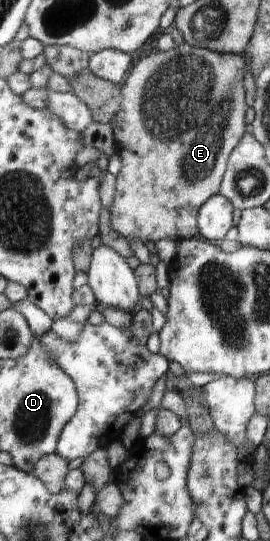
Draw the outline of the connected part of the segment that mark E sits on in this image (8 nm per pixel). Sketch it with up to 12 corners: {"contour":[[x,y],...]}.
{"contour":[[243,56],[136,61],[111,228],[199,234],[245,134]]}

